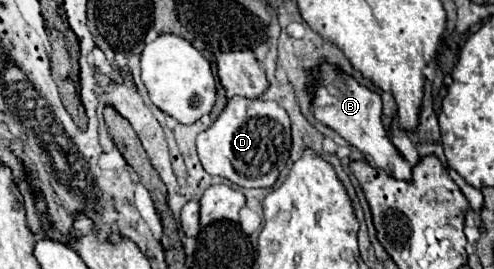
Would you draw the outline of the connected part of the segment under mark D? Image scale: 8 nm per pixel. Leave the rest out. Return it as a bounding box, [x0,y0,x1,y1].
[197,96,291,188]

